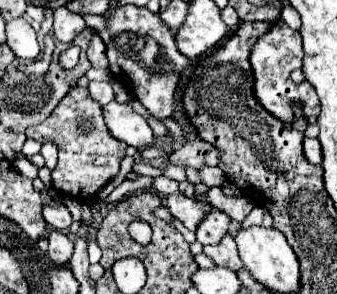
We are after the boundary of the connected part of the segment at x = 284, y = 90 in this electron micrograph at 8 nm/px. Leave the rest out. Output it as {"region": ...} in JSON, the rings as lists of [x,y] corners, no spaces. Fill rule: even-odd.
{"region":[[[275,21],[271,25],[271,29],[261,35],[261,39],[257,39],[257,43],[253,45],[253,51],[249,53],[249,63],[253,67],[253,91],[257,93],[257,101],[277,119],[285,121],[285,123],[293,123],[295,115],[291,109],[291,103],[295,99],[303,101],[303,117],[317,117],[319,115],[319,97],[315,93],[315,87],[309,81],[303,83],[293,83],[289,79],[289,73],[293,69],[301,67],[301,59],[303,59],[303,49],[301,49],[301,35],[299,31],[289,29],[283,21]]]}

